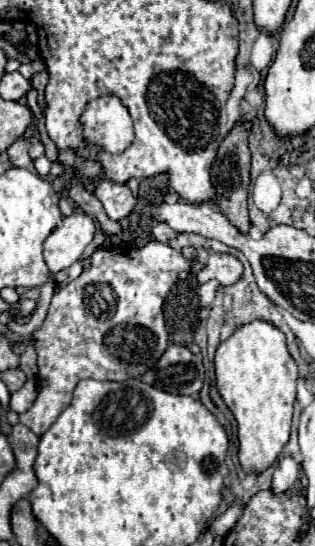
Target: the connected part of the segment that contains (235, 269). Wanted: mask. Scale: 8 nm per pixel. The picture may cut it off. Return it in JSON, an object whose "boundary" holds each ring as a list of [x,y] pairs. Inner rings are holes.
{"boundary":[[[209,255],[205,267],[197,271],[197,281],[207,283],[215,279],[219,285],[233,285],[235,281],[241,279],[243,267],[241,261],[231,257],[231,255]]]}

